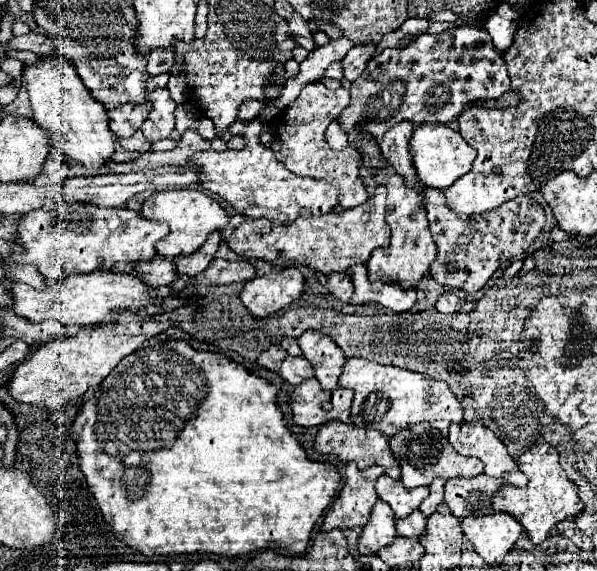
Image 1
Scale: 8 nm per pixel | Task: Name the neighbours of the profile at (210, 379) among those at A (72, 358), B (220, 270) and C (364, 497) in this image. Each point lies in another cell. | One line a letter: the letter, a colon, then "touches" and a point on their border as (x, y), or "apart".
A: touches (124, 357)
B: apart
C: touches (330, 503)

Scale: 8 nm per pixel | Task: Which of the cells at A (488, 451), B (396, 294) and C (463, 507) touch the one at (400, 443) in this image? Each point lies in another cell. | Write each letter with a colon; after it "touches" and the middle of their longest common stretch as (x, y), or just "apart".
A: touches (466, 455)
B: apart
C: touches (465, 476)

